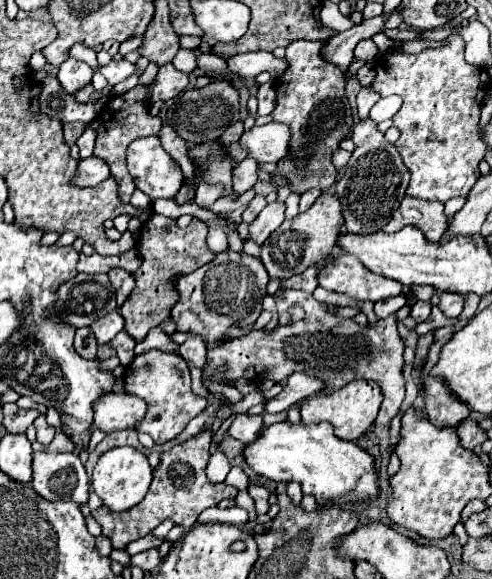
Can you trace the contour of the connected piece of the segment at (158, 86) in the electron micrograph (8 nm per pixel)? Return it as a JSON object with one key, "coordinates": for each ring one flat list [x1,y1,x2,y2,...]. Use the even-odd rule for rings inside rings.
{"coordinates":[[171,62,165,64,163,68,159,68,155,82,151,86,151,102,175,98,177,94,181,94,185,90,187,82,189,82,187,74,179,72]]}

